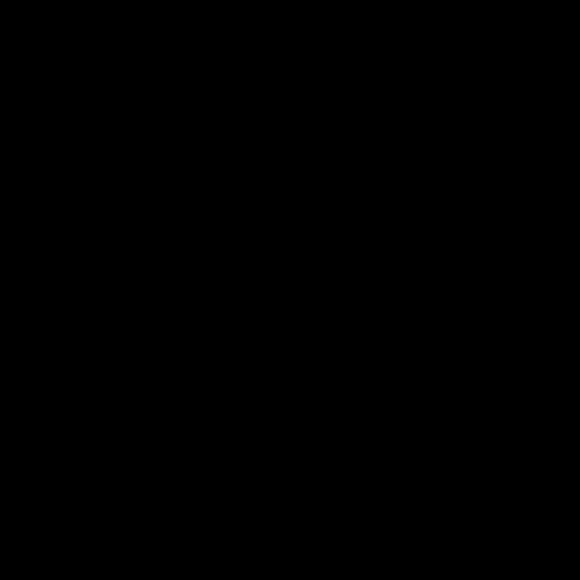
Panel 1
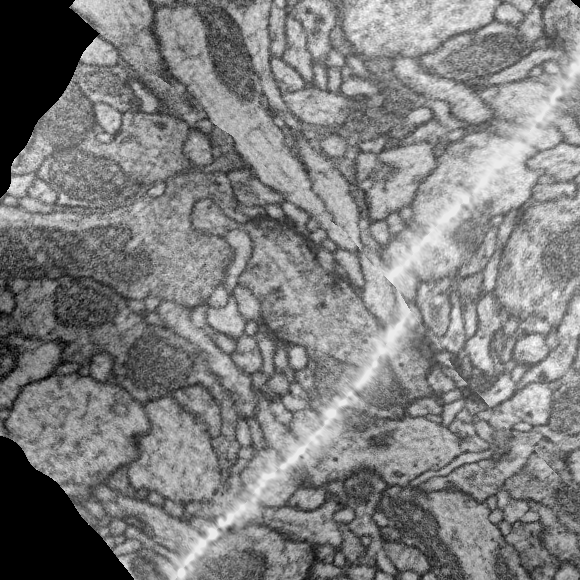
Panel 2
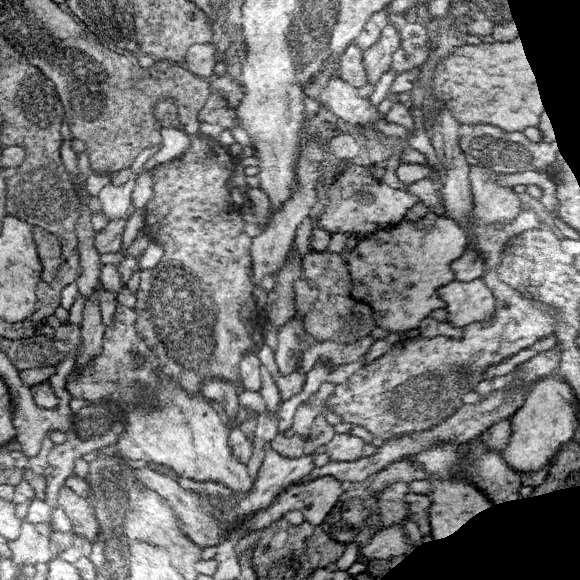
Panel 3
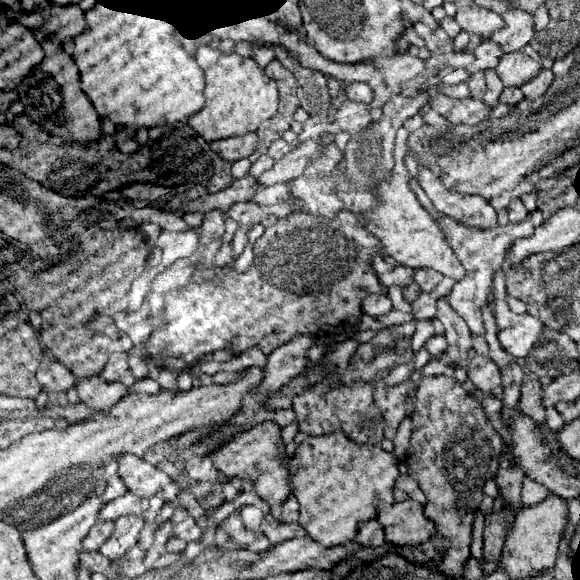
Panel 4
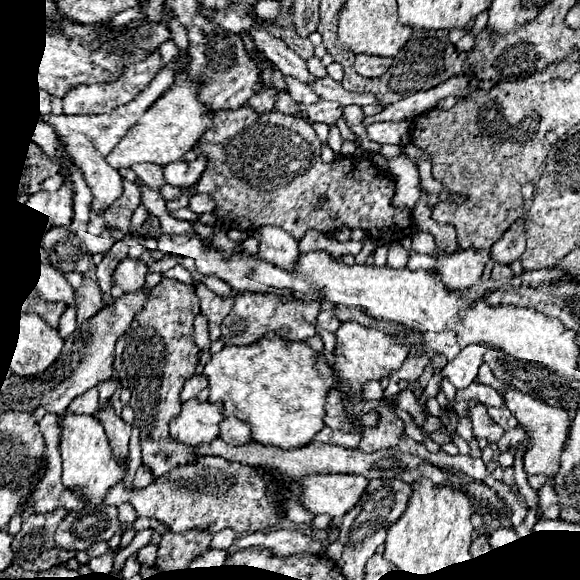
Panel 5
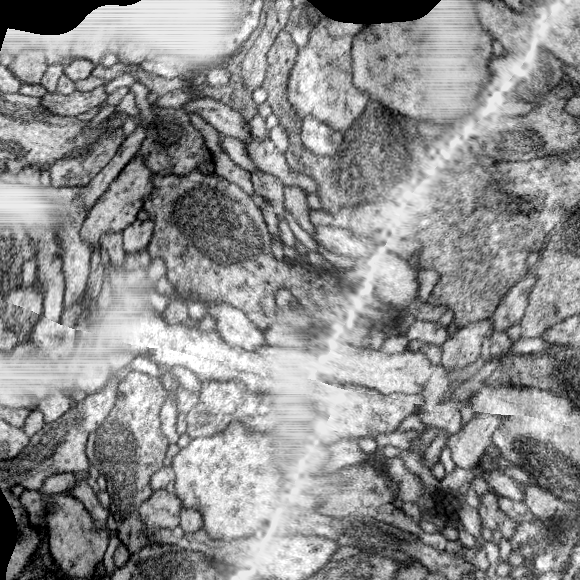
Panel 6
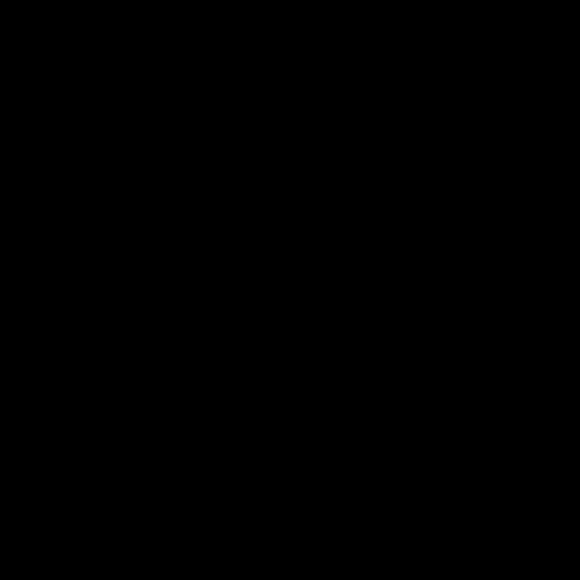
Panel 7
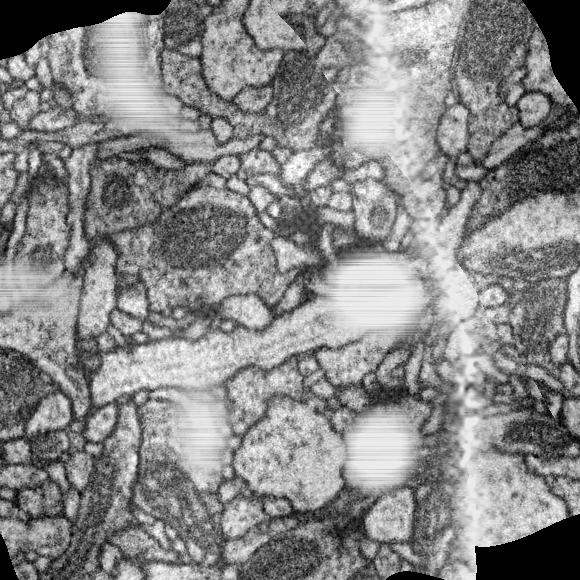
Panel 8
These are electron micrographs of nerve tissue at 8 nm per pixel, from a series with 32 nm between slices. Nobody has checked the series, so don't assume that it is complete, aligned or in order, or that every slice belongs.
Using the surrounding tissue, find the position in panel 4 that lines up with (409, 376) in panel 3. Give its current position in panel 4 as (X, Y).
(442, 452)

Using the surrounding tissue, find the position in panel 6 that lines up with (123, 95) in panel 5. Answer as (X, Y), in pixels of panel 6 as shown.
(96, 169)

